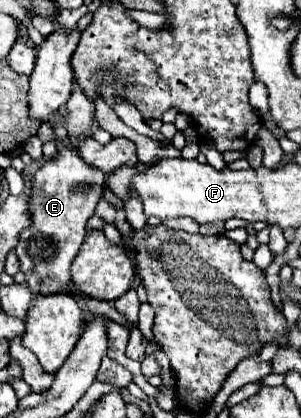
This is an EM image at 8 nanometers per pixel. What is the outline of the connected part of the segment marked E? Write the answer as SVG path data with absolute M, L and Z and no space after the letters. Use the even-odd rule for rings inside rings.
M66 136L64 140L56 140L58 156L46 160L44 166L32 176L32 226L26 228L16 246L16 254L20 260L20 270L26 276L26 284L32 296L54 296L60 294L72 280L70 264L78 254L84 236L86 222L94 214L98 200L102 198L104 172L88 166L78 154L76 146L82 138L74 140ZM72 184L88 184L88 192L70 192Z

